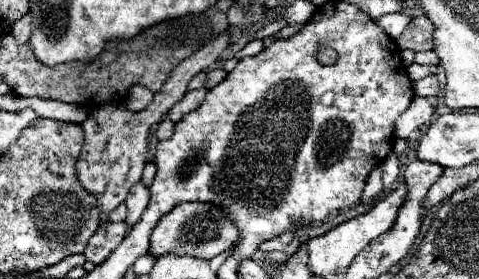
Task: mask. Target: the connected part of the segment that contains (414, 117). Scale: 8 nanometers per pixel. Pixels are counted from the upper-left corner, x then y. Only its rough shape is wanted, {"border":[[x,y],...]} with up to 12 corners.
{"border":[[415,97],[397,119],[395,137],[407,139],[433,117],[433,103]]}

